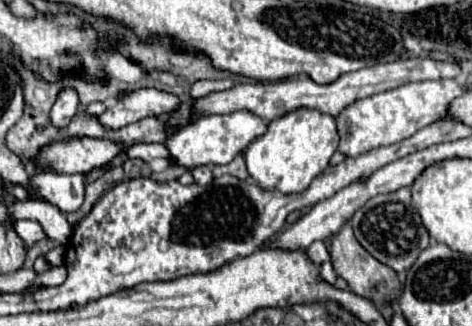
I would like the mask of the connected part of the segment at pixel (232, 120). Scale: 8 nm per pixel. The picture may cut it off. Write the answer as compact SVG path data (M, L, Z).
M239 110L239 112L225 114L225 116L207 116L177 130L167 140L167 148L171 152L173 162L185 168L195 168L201 164L229 164L257 136L263 136L265 128L267 128L265 120L249 110Z

